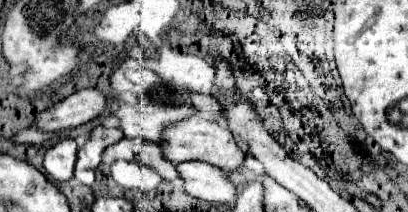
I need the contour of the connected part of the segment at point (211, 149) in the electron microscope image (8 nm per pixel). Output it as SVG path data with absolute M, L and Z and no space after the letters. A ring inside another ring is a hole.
M193 115L193 119L187 119L185 123L175 123L167 129L163 143L161 143L163 155L173 161L173 163L183 163L183 161L205 161L215 167L221 167L229 173L237 171L243 167L243 161L247 153L237 145L235 137L231 135L229 127L225 123L213 123L205 119L203 115Z

